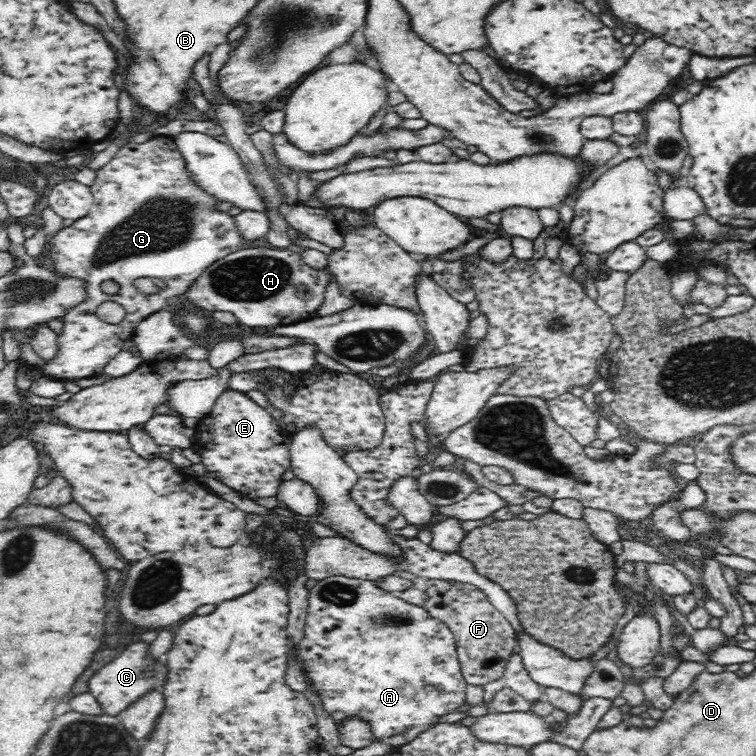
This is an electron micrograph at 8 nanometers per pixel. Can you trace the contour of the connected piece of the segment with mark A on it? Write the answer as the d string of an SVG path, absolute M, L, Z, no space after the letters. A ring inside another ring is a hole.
M329 576L319 580L318 584L310 589L308 604L309 609L306 614L304 634L302 640L300 640L298 649L300 649L302 661L305 665L305 675L308 675L308 679L312 681L314 693L318 693L318 697L322 699L324 709L332 715L336 724L344 717L358 715L358 717L370 723L372 738L378 741L394 734L406 732L408 728L412 728L416 724L422 726L422 724L435 722L435 720L438 720L444 714L450 714L450 712L454 712L456 708L460 708L462 704L465 704L465 692L468 684L461 673L453 632L441 620L432 618L423 606L404 602L404 600L394 596L394 593L377 588L377 584L374 581L360 581L343 576Z

